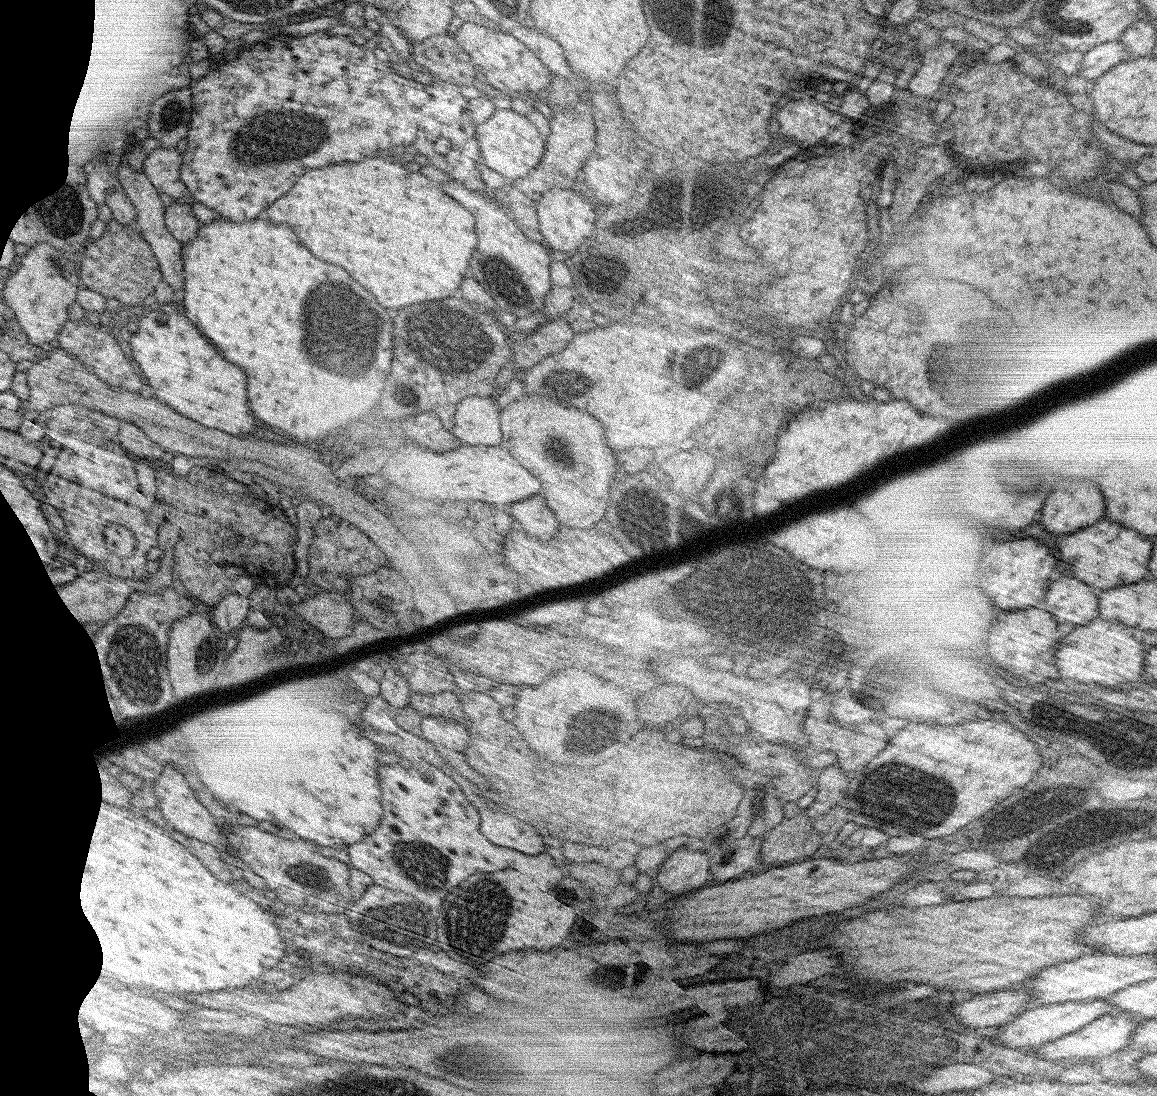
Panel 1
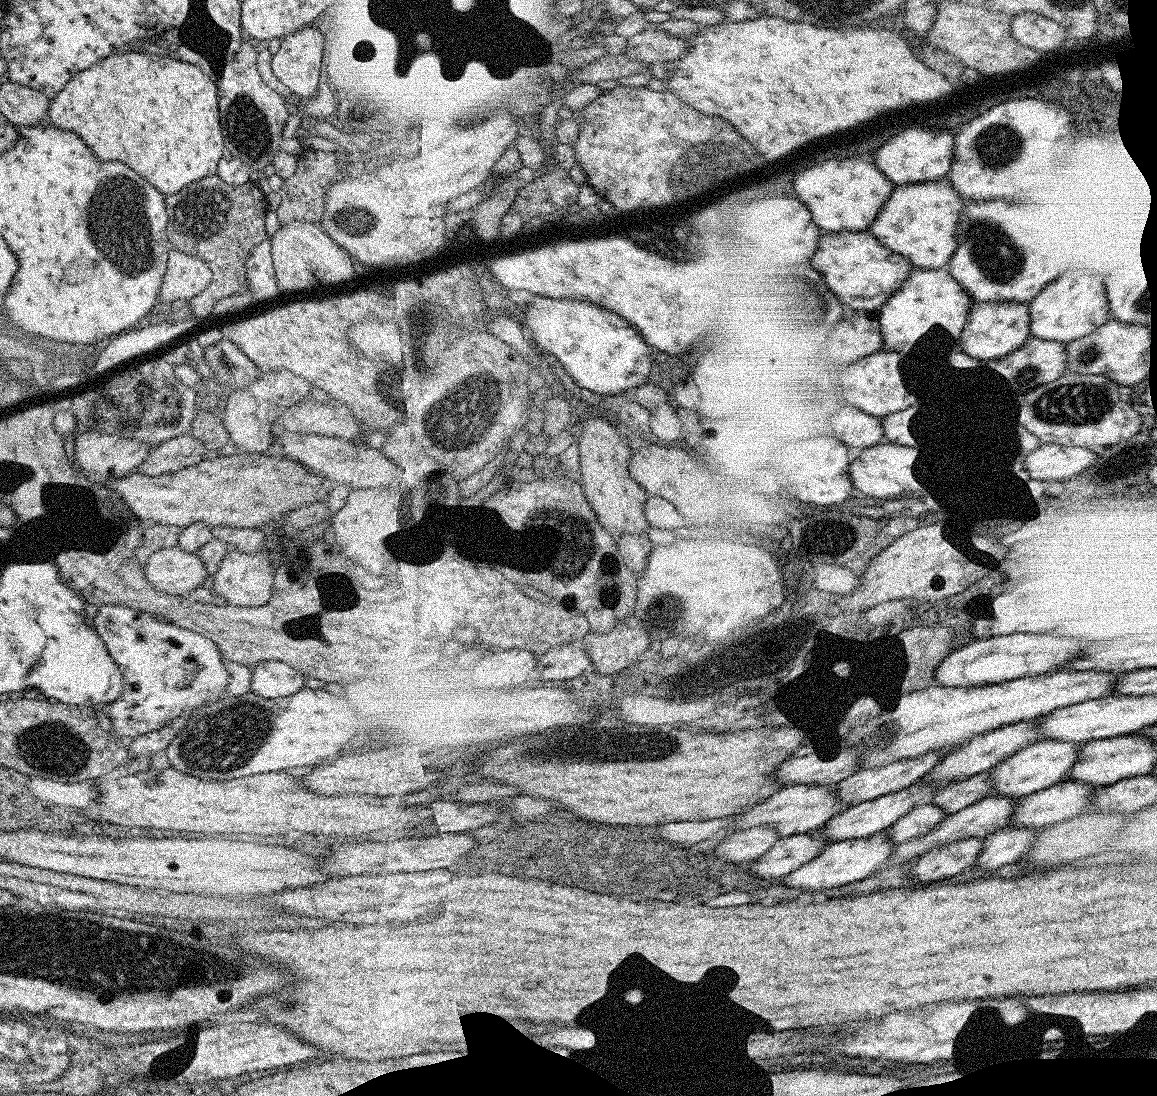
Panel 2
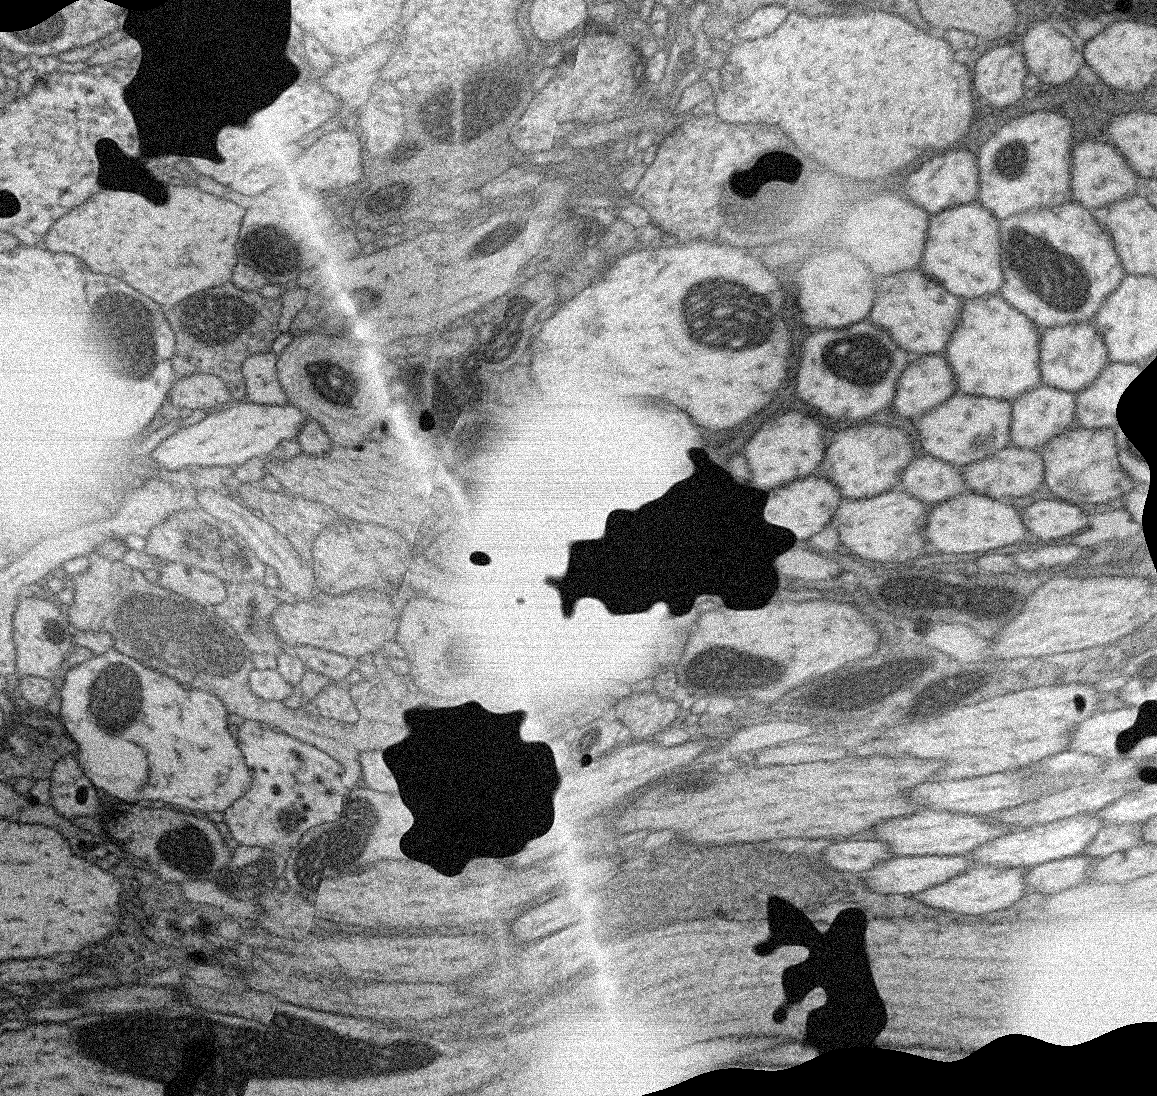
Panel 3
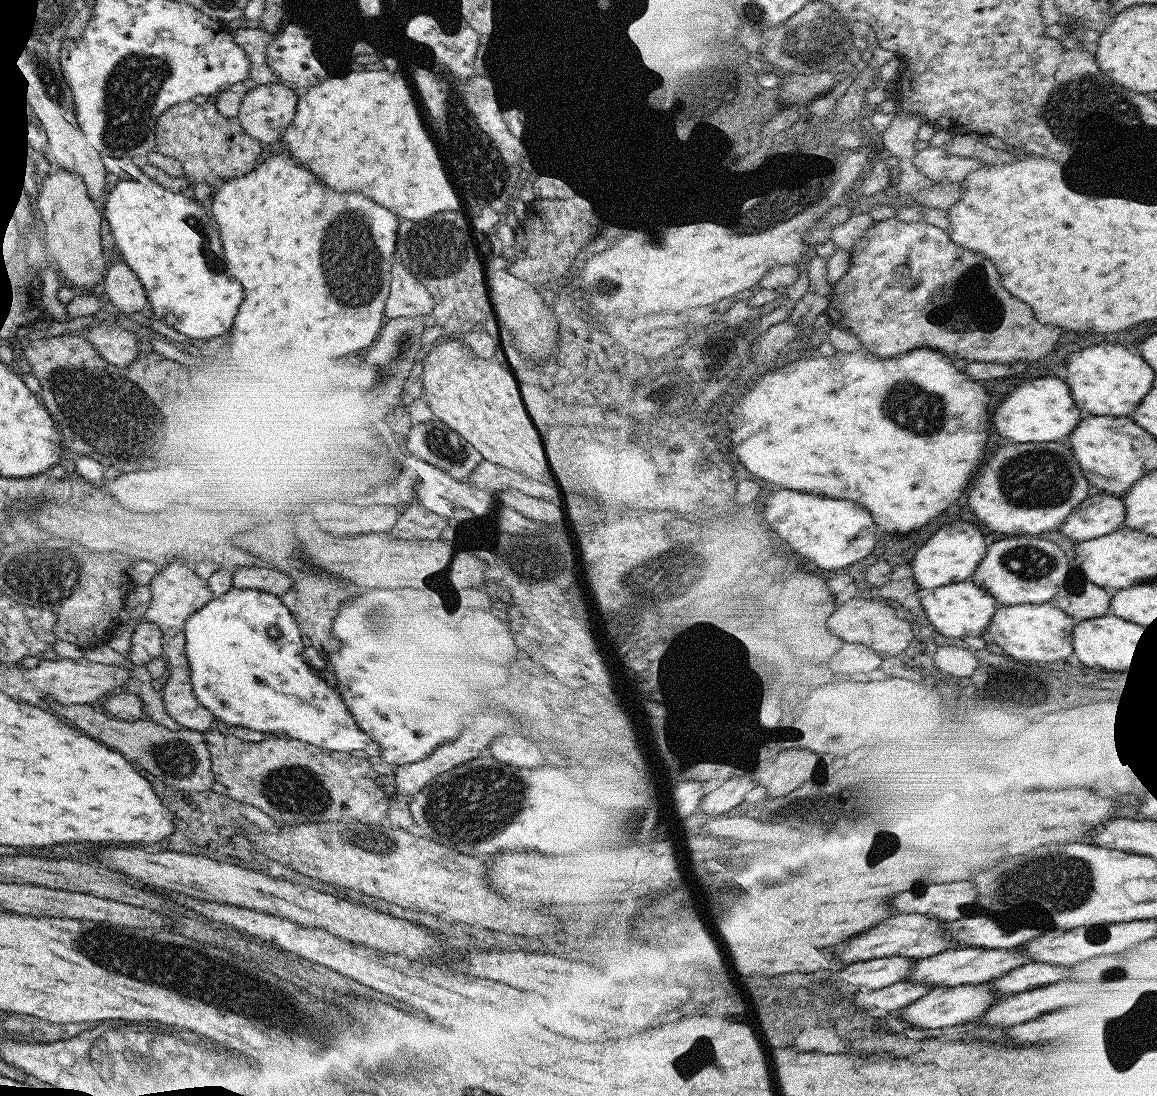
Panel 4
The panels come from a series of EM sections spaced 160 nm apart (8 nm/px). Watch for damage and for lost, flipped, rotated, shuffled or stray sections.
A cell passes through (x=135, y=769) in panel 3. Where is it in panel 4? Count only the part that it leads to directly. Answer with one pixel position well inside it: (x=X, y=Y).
(x=251, y=682)

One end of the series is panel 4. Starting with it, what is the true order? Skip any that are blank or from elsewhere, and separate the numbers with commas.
4, 2, 3, 1

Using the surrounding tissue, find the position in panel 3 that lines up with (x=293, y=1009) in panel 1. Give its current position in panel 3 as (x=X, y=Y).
(x=146, y=970)

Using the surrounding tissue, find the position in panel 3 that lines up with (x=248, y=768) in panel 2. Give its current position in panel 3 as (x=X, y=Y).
(x=366, y=851)

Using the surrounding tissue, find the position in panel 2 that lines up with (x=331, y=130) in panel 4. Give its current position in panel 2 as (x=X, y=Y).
(x=90, y=116)

